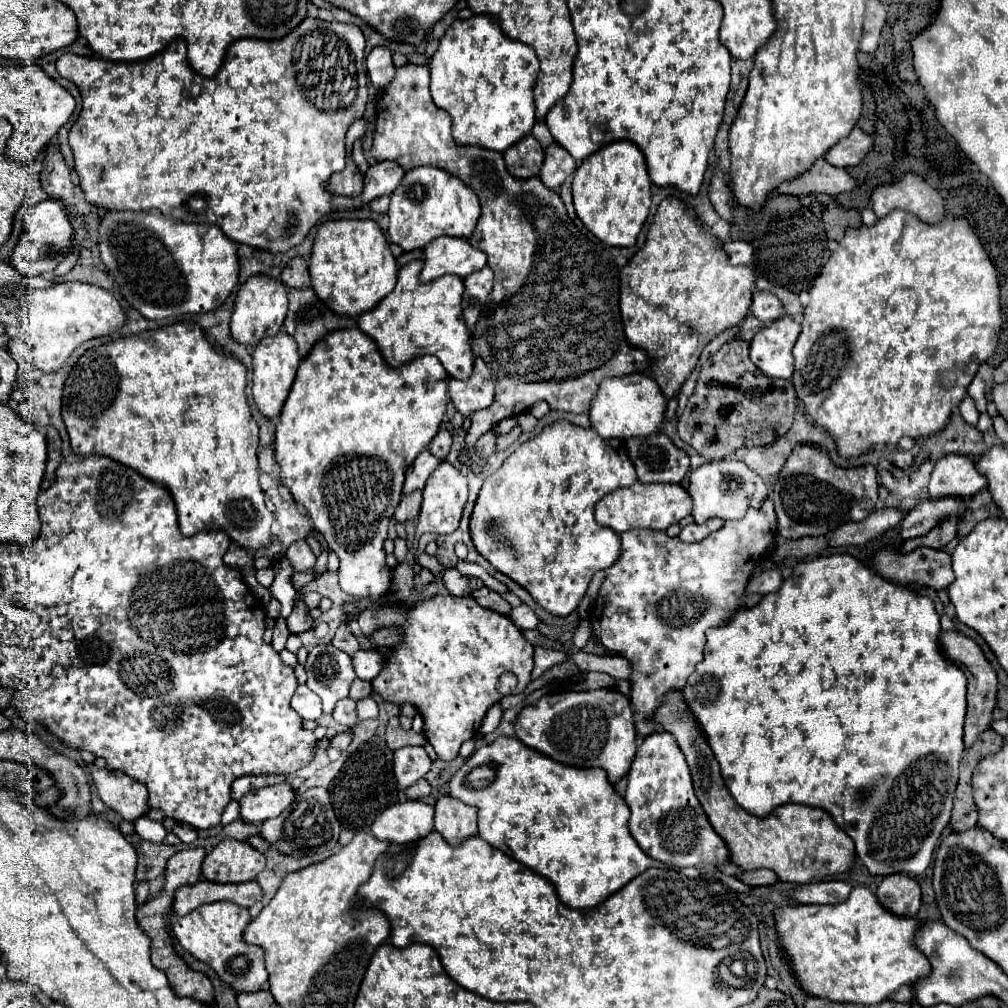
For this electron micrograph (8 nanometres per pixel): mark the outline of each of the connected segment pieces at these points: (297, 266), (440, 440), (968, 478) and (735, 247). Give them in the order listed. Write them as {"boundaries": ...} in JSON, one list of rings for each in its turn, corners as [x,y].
{"boundaries":[[[[293,258],[281,272],[281,280],[287,288],[309,288],[311,280],[309,280],[309,270],[307,270],[307,262],[303,258]]],[[[441,428],[441,430],[437,432],[437,436],[431,440],[429,450],[431,450],[431,454],[437,456],[439,460],[445,460],[447,454],[449,454],[449,450],[451,450],[451,434],[449,434],[445,428]]],[[[963,454],[941,458],[931,474],[929,494],[933,498],[969,498],[987,486],[987,478],[975,466],[975,460]]],[[[727,240],[727,242],[723,242],[721,248],[727,252],[731,264],[751,264],[751,260],[753,260],[753,246],[749,242]]]]}

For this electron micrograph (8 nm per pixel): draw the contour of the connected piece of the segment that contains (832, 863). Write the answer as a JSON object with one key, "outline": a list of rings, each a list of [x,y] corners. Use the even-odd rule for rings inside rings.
{"outline":[[[673,692],[665,698],[663,706],[657,708],[655,724],[663,728],[665,732],[673,734],[679,748],[683,750],[691,776],[695,794],[713,826],[713,830],[723,838],[723,842],[729,848],[729,862],[743,870],[755,870],[755,868],[769,868],[773,870],[781,882],[795,882],[795,884],[807,884],[815,880],[823,880],[833,874],[843,874],[853,868],[855,862],[855,844],[853,840],[833,822],[833,818],[821,810],[801,804],[785,804],[771,812],[769,818],[757,818],[743,810],[733,796],[729,794],[719,764],[709,750],[709,744],[705,742],[705,736],[701,734],[701,728],[697,726],[693,714],[689,714],[689,708],[681,696],[681,692]]]}

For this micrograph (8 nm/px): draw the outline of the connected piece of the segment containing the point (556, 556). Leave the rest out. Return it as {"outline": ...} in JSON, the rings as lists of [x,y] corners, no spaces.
{"outline":[[[567,420],[553,422],[543,428],[539,436],[523,442],[503,466],[485,480],[471,516],[473,544],[499,572],[523,586],[543,610],[553,616],[569,616],[585,596],[593,574],[613,566],[621,554],[619,534],[599,526],[593,508],[605,494],[631,486],[635,480],[635,468],[629,458],[621,454],[619,448],[609,448],[593,428],[573,426]]]}

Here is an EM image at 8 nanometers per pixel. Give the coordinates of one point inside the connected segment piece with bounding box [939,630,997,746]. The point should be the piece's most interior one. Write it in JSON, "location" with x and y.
{"location":[981,679]}

